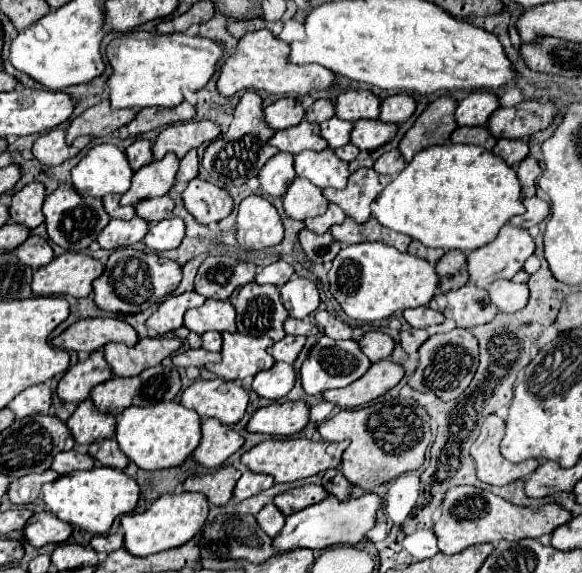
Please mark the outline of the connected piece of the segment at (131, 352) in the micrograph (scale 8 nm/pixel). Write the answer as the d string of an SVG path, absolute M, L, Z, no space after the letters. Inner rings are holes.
M144 338L136 346L126 344L106 344L104 356L112 366L114 376L138 376L146 368L158 366L164 358L172 356L184 346L178 338Z

